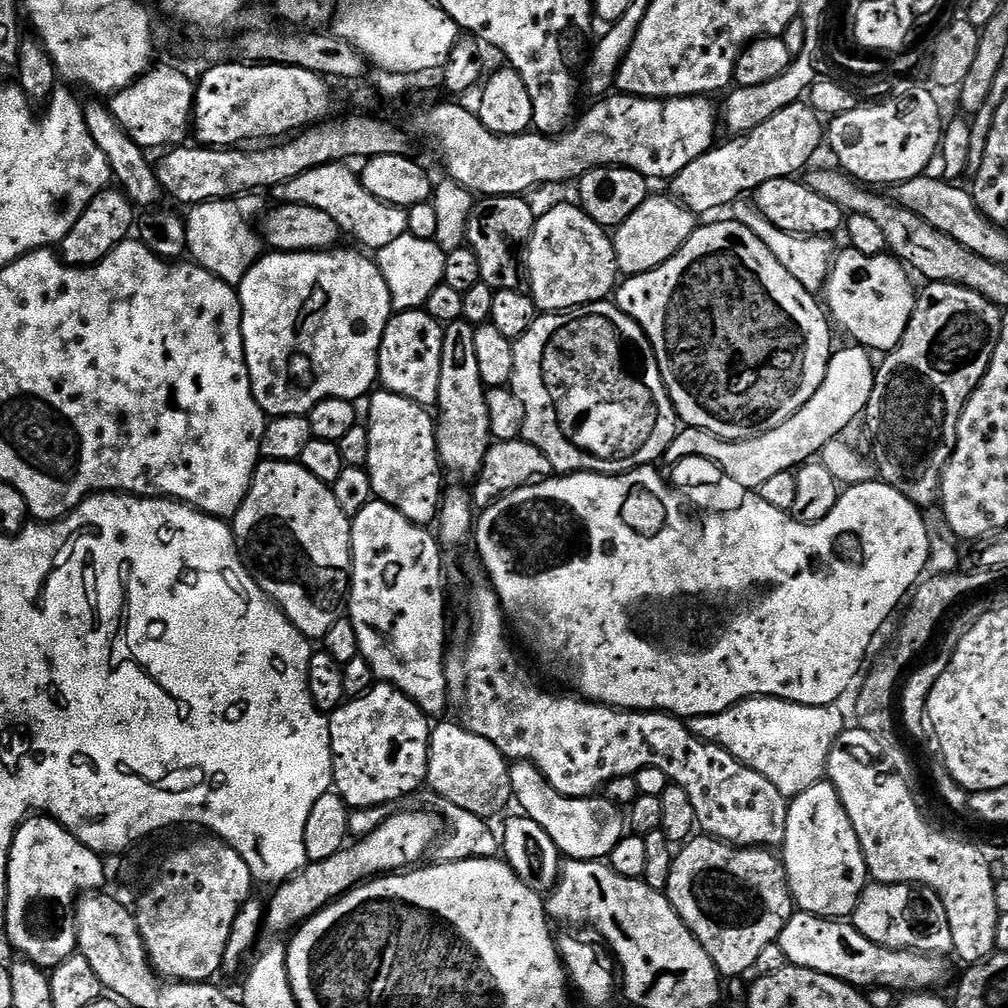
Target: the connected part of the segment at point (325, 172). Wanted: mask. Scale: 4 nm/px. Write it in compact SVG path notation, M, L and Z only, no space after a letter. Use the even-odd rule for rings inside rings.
M341 162L306 170L306 174L298 174L298 178L290 178L290 182L279 184L272 190L272 196L275 196L279 203L314 206L314 210L330 214L330 218L338 222L345 237L353 236L358 243L365 244L360 246L365 249L372 248L368 250L379 250L408 234L407 211L374 198L374 194L370 194L360 185L359 175L348 168L351 167Z

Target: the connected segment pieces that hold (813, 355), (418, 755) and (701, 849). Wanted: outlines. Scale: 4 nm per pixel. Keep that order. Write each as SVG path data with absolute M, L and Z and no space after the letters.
M735 218L727 219L720 220L717 224L701 223L681 248L666 262L662 262L662 266L637 276L627 277L617 287L614 303L634 322L638 322L638 326L642 326L652 347L652 353L656 355L655 364L662 370L664 385L668 397L672 399L672 407L676 409L677 417L687 427L701 428L727 440L749 440L774 430L774 426L782 426L782 422L798 414L798 410L802 410L802 406L806 406L806 402L814 398L814 390L818 390L818 386L822 386L826 378L828 360L834 351L834 328L825 305L813 293L808 292L806 286L802 286L802 282L798 282L798 278L794 278L794 274L790 274L790 270L786 270L786 266L782 266L778 258L774 258L774 254L770 254L766 242L762 242L762 238L758 238L749 228L739 224Z
M377 682L364 696L349 699L328 716L332 747L332 783L349 809L392 806L395 800L425 787L428 778L430 720L408 695L393 684Z
M707 834L689 839L675 853L666 895L724 978L751 973L762 950L779 941L794 911L779 855L759 846L738 848Z

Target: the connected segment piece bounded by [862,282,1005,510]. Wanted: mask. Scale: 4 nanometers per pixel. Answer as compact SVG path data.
M931 282L923 286L924 289L919 289L906 334L902 334L898 346L881 359L884 361L879 361L874 390L862 420L866 425L867 443L872 443L870 456L879 479L921 509L928 510L939 501L942 474L946 462L950 462L950 454L956 449L958 418L990 366L1005 317L996 305L974 290L966 290L966 286Z

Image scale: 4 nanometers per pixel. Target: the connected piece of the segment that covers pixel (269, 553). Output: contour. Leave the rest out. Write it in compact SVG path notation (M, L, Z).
M261 459L256 466L256 472L252 475L252 485L242 502L242 506L236 511L236 515L231 517L230 527L232 535L236 538L236 547L240 549L240 555L245 564L248 565L253 578L260 584L260 589L266 593L269 600L277 605L284 617L290 621L309 641L319 641L328 631L334 622L342 619L346 612L348 594L352 587L352 521L338 506L338 498L334 498L329 485L318 482L310 470L306 470L298 462L278 462L277 460Z

